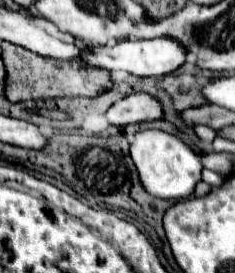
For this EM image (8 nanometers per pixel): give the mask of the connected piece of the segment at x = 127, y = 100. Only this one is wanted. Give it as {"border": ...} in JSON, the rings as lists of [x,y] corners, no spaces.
{"border":[[[138,91],[138,93],[124,97],[116,105],[112,105],[112,109],[108,109],[106,117],[112,125],[128,125],[128,123],[162,119],[164,109],[154,95]]]}

